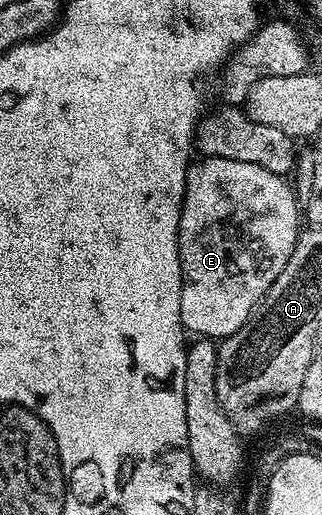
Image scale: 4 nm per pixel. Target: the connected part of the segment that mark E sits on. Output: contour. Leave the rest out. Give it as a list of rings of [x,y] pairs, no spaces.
[[[202,157],[191,164],[186,173],[186,194],[178,228],[182,264],[180,319],[187,334],[221,339],[240,331],[268,287],[272,287],[276,275],[284,271],[284,263],[288,263],[300,232],[300,201],[294,198],[286,180],[283,174],[264,171],[256,163],[240,163],[236,159]]]

